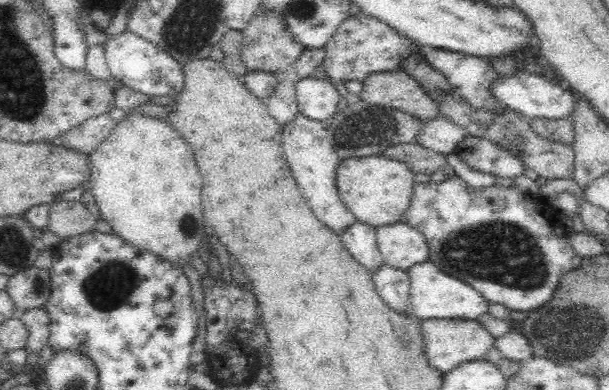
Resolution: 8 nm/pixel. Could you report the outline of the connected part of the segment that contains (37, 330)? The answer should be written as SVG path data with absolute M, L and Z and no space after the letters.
M45 307L33 309L30 312L24 312L24 314L17 313L16 317L28 330L28 340L24 345L24 349L28 354L39 354L49 340L50 318L46 313Z

